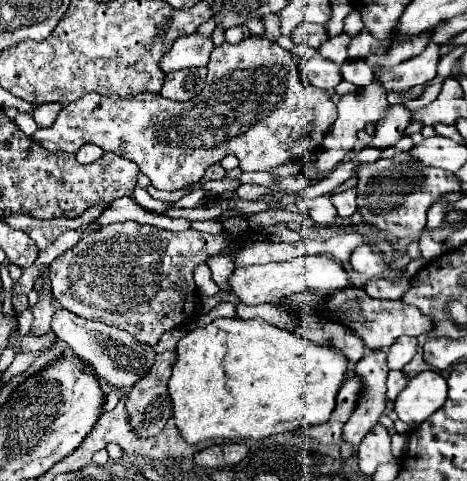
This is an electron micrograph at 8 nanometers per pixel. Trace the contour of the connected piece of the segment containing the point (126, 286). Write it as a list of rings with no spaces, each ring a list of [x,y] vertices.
[[[128,220],[84,234],[74,248],[52,262],[50,286],[62,308],[86,320],[100,320],[108,326],[126,330],[138,342],[154,346],[164,332],[178,328],[198,312],[200,294],[192,280],[192,272],[198,264],[220,252],[234,252],[236,266],[250,266],[294,260],[308,254],[308,246],[304,242],[252,242],[246,234],[240,236],[230,232],[212,236],[192,228],[170,232]]]

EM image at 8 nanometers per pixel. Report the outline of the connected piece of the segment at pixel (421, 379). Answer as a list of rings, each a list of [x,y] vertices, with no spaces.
[[[432,370],[420,372],[418,376],[408,380],[406,388],[396,398],[394,410],[398,418],[404,424],[408,424],[408,428],[416,428],[430,414],[442,408],[446,396],[448,396],[448,386],[440,374]]]

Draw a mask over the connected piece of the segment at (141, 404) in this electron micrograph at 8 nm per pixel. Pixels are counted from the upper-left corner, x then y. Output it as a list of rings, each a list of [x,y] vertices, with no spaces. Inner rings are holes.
[[[168,350],[162,354],[156,354],[156,362],[150,370],[148,376],[144,376],[140,382],[134,384],[134,388],[128,392],[128,414],[130,414],[130,424],[132,428],[140,434],[140,436],[156,436],[156,432],[160,432],[166,424],[166,420],[172,414],[172,400],[168,394],[168,380],[170,380],[170,372],[172,372],[172,364],[176,362],[176,352]]]

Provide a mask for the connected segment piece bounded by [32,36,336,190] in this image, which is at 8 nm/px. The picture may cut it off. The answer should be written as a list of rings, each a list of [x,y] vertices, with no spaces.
[[[246,36],[238,44],[224,42],[212,50],[206,88],[194,96],[194,100],[176,102],[150,92],[128,98],[106,98],[90,92],[84,98],[64,106],[56,122],[50,128],[38,128],[32,138],[48,152],[62,150],[76,154],[82,144],[96,144],[106,152],[114,152],[130,162],[136,162],[140,172],[150,178],[156,190],[180,190],[196,184],[210,164],[220,162],[228,154],[234,154],[240,160],[242,172],[270,170],[278,164],[298,160],[304,154],[314,154],[332,128],[334,116],[336,104],[326,92],[310,88],[302,82],[298,60],[290,52],[264,36]]]

